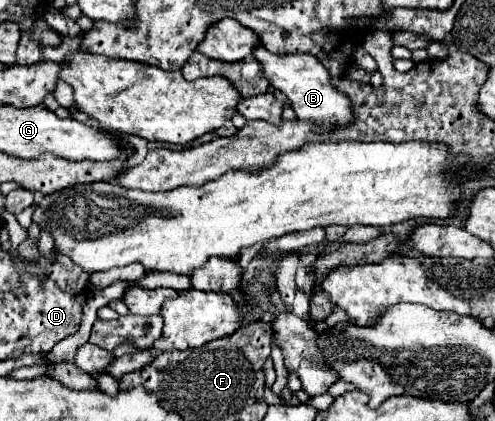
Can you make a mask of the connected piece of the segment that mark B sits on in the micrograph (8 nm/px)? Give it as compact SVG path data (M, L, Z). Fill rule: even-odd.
M263 44L253 48L253 56L263 66L263 74L271 82L271 86L275 90L281 90L291 100L291 108L295 110L299 120L315 120L317 124L321 124L321 130L331 130L335 126L343 126L353 120L353 112L351 112L351 104L347 96L341 96L331 86L329 72L323 68L323 64L315 56L301 54L301 52L281 56L281 54L269 52Z

